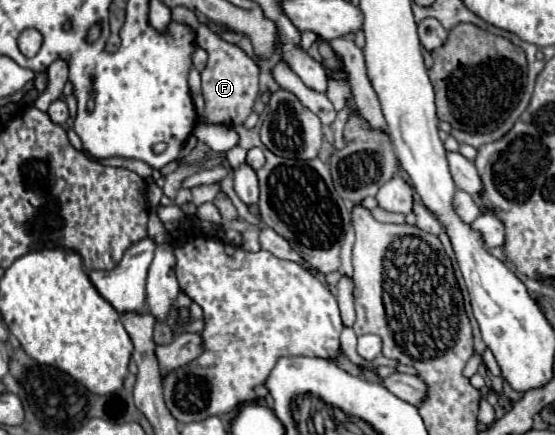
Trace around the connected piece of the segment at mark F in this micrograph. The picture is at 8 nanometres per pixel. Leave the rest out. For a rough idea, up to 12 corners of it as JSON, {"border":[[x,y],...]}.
{"border":[[206,25],[204,117],[234,127],[252,113],[258,65]]}

